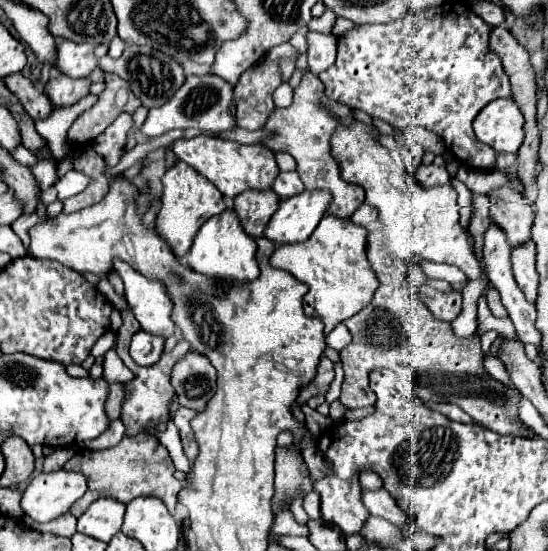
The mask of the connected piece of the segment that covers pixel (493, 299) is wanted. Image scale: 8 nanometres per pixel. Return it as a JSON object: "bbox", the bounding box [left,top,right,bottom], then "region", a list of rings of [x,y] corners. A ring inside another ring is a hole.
{"bbox":[485,282,508,318],"region":[[[491,282],[487,286],[485,294],[493,315],[500,318],[508,317],[508,312],[501,302],[499,292]]]}

